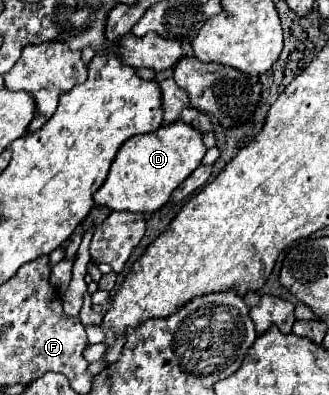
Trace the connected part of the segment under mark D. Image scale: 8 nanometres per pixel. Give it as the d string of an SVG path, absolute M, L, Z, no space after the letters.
M183 120L161 126L151 134L129 138L117 152L105 184L95 192L95 204L105 204L111 211L157 212L165 206L173 190L201 164L207 148L201 132Z

